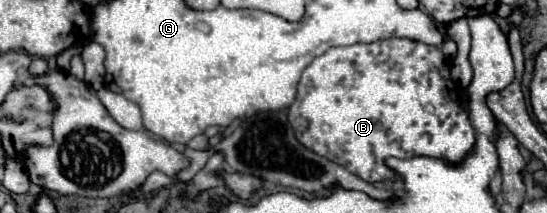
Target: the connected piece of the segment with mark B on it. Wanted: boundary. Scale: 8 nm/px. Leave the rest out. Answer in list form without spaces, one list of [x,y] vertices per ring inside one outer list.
[[[387,38],[371,44],[329,48],[325,54],[317,56],[303,70],[297,98],[289,108],[289,122],[303,146],[353,170],[353,174],[367,182],[393,178],[393,174],[385,170],[387,156],[433,156],[445,162],[459,162],[475,142],[473,126],[459,102],[459,88],[449,76],[449,64],[443,52],[437,46],[409,38]]]

